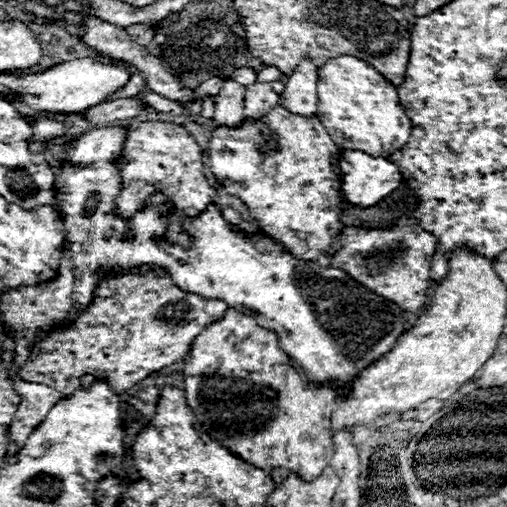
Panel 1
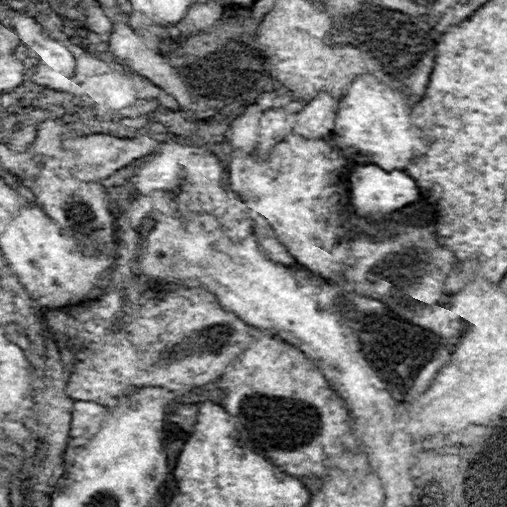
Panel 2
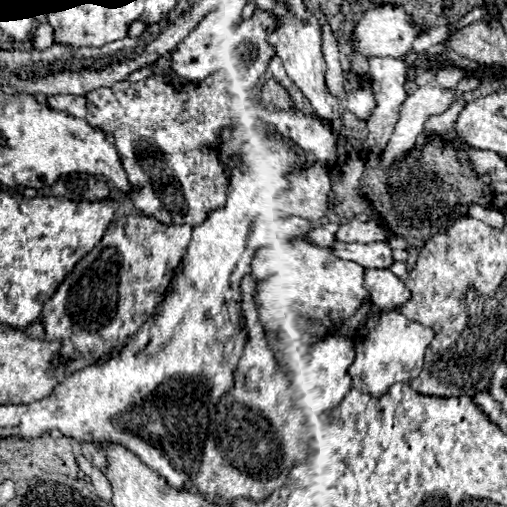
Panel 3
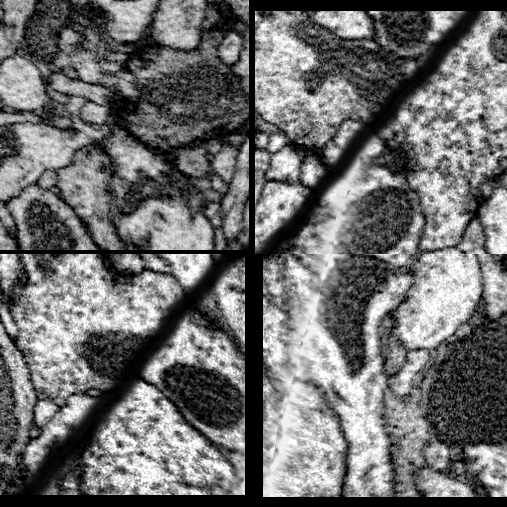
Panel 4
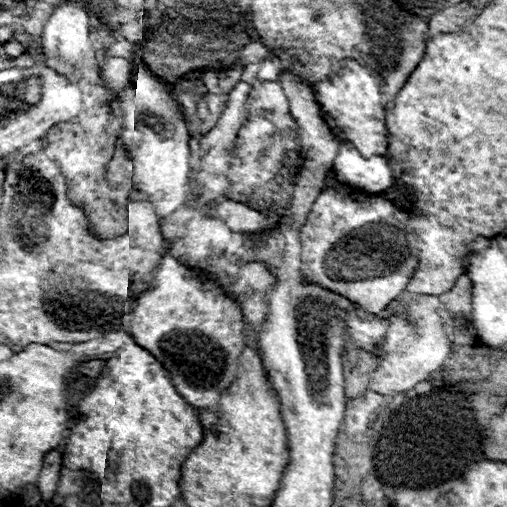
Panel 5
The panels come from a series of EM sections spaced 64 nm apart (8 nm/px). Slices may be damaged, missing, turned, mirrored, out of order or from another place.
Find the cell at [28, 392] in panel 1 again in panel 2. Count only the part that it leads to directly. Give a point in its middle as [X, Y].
[87, 416]

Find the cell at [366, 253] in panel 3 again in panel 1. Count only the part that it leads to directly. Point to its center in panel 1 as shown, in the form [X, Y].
[263, 97]

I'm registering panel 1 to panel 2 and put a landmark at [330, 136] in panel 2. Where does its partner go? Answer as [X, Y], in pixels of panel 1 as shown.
[314, 119]

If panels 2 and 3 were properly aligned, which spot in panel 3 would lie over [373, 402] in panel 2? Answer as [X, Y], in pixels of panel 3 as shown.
[120, 391]

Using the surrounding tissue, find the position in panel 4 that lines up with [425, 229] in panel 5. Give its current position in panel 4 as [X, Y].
[428, 182]

